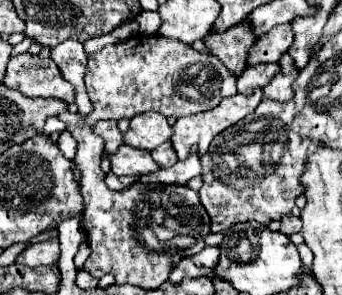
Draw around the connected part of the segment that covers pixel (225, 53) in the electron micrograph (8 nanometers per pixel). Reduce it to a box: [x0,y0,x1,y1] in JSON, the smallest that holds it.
[209,21,257,75]

